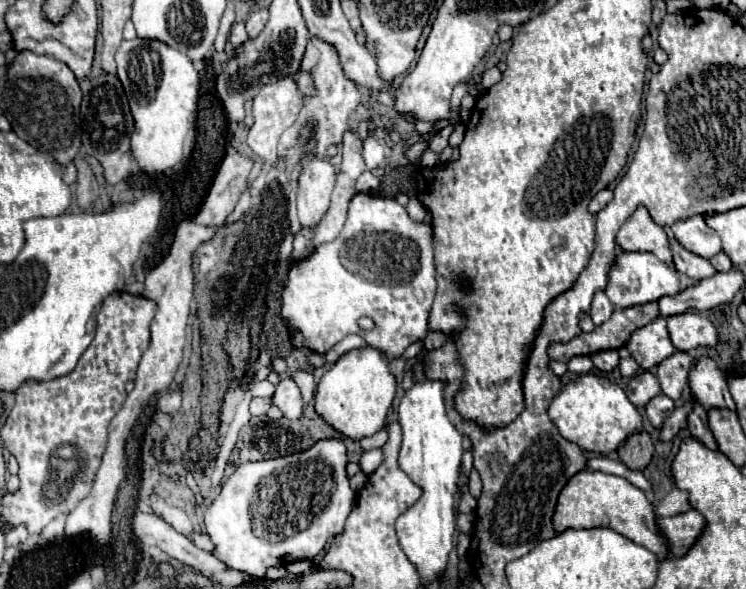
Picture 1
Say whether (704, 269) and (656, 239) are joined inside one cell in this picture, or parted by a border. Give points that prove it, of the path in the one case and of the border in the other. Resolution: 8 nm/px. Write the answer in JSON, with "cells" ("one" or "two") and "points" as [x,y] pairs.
{"cells":"two","points":[[663,227],[663,230],[667,233],[669,239],[674,267]]}

